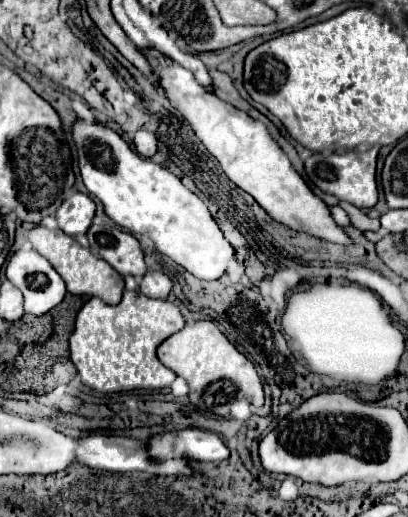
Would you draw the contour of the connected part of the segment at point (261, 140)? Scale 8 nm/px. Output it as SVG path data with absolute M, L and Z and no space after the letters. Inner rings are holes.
M139 48L139 52L151 62L153 74L157 78L159 92L181 112L181 116L189 122L195 136L203 142L203 146L213 154L227 178L237 184L241 190L251 194L255 202L267 210L267 214L305 234L323 238L327 242L347 244L351 242L345 232L333 222L329 208L325 202L321 202L305 184L305 180L295 172L285 152L279 148L279 144L269 136L265 124L253 120L247 112L231 106L229 102L217 98L213 92L203 90L199 82L195 82L195 76L179 66L177 62L171 62L169 56L159 54L151 48Z

